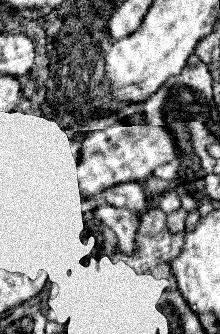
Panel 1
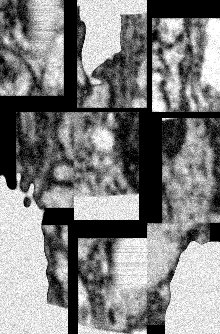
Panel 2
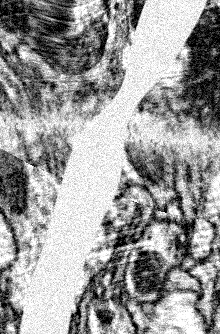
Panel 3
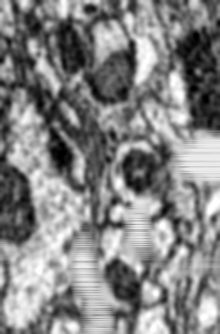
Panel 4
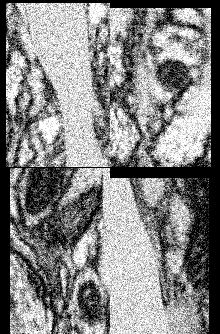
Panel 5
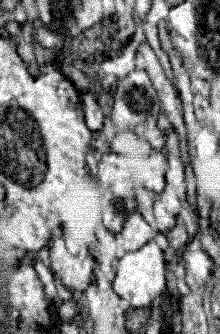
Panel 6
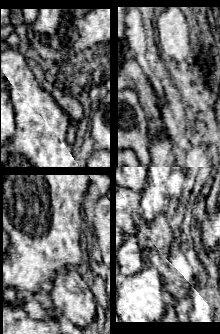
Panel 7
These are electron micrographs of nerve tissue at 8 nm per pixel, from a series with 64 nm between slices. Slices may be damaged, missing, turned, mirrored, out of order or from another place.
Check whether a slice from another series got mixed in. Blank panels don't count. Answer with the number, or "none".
1

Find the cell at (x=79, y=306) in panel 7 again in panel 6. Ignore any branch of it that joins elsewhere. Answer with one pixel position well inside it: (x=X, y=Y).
(x=75, y=272)

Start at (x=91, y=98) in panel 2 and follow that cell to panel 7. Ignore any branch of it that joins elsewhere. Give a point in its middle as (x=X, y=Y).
(x=131, y=174)

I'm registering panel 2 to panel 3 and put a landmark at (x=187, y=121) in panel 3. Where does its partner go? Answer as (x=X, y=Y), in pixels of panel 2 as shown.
(x=120, y=184)

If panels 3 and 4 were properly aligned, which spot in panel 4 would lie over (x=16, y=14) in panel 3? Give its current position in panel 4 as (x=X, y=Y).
(x=77, y=51)

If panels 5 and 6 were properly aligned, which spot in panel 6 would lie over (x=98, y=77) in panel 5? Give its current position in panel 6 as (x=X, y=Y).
(x=216, y=216)

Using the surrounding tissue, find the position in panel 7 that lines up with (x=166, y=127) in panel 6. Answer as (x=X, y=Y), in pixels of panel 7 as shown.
(x=157, y=149)

